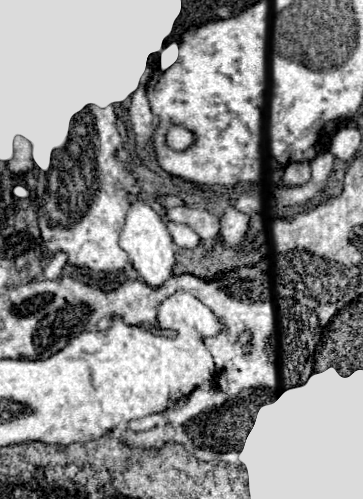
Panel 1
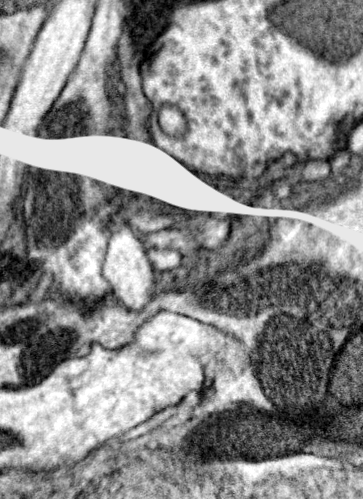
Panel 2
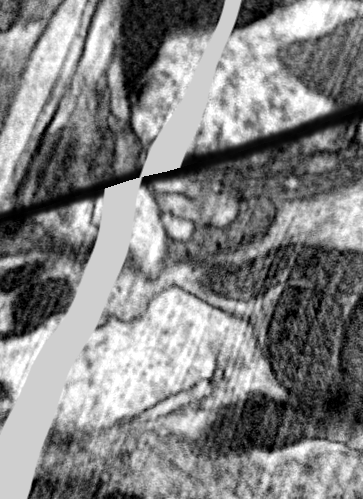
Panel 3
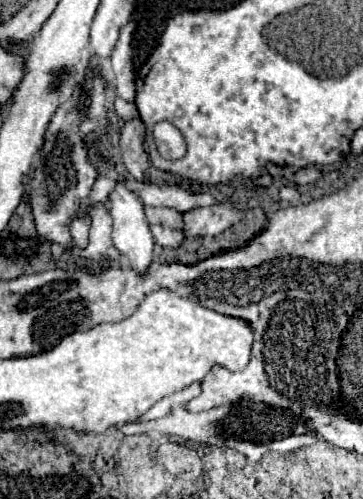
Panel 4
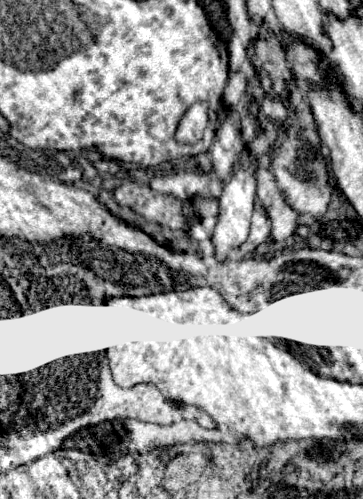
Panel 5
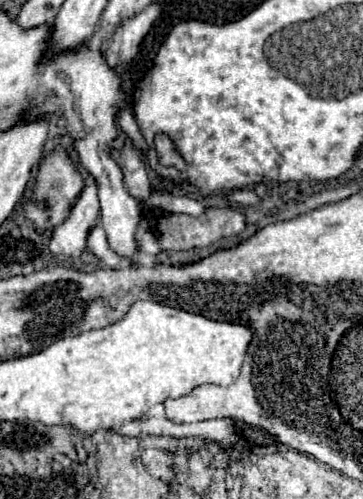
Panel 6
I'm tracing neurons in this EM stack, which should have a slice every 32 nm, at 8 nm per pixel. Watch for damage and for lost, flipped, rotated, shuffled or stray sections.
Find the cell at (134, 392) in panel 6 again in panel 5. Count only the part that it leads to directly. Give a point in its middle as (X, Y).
(261, 392)

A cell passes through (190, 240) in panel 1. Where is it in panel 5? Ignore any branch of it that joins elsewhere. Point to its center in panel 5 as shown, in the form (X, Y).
(200, 230)

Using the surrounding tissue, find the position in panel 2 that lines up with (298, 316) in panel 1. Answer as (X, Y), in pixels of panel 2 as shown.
(309, 337)

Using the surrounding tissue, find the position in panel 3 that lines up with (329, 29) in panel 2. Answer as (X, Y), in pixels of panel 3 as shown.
(349, 73)

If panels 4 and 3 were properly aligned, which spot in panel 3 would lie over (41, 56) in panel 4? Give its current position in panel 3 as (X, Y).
(37, 67)

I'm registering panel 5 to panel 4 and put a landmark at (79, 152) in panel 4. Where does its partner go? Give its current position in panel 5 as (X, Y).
(283, 140)

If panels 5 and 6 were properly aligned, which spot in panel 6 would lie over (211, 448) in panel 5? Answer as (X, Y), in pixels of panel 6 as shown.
(136, 444)

